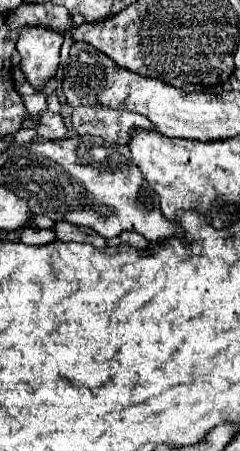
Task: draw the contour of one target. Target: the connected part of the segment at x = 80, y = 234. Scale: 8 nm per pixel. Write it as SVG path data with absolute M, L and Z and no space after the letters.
M57 222L55 228L53 228L53 232L55 232L55 236L57 236L59 240L63 240L63 242L89 242L89 244L99 246L99 248L105 246L105 240L103 240L99 234L95 234L95 232L89 230L89 228L73 226L73 224L69 224L69 222Z

